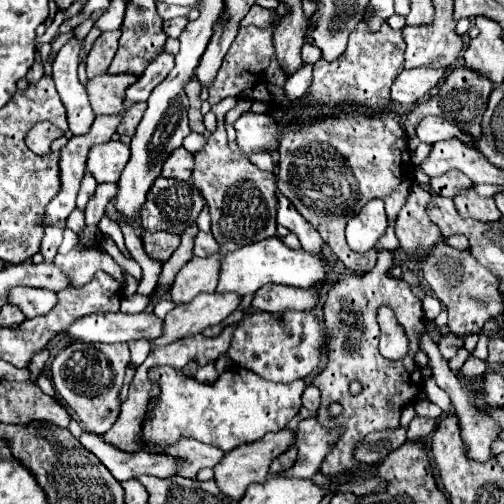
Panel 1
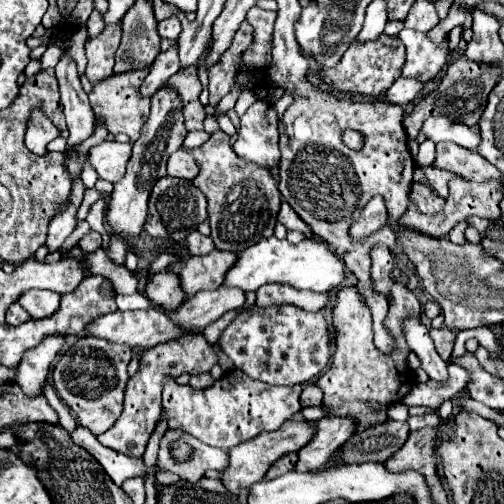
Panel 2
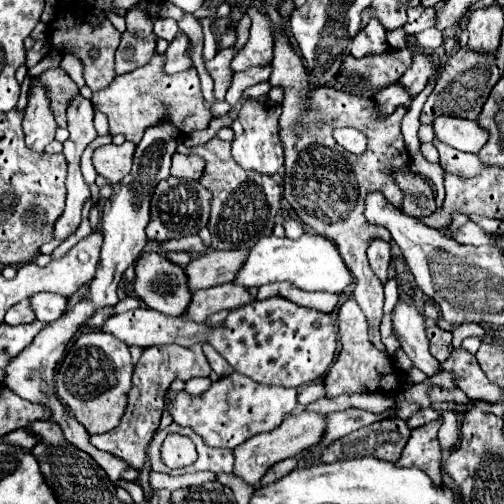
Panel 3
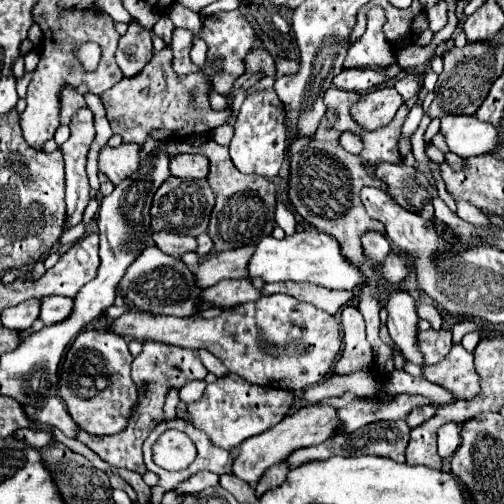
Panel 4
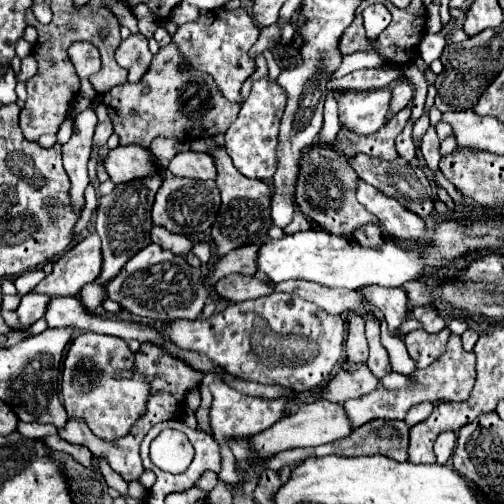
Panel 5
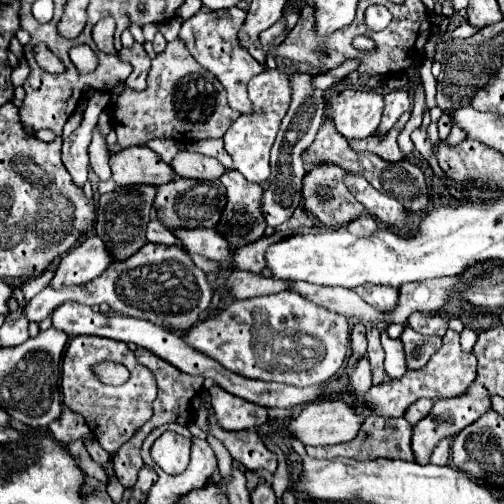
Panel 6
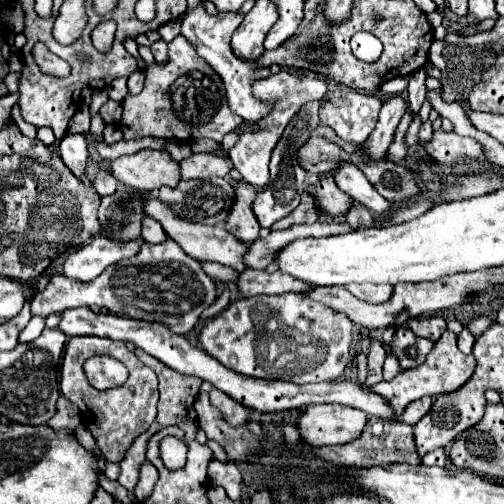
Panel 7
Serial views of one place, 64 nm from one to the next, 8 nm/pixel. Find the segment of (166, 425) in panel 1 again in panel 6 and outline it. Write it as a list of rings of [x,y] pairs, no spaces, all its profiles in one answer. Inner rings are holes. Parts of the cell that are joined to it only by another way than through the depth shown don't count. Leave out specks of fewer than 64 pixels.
[[[214,386],[214,412],[220,426],[226,430],[254,430],[268,424],[266,408],[236,398],[226,390],[220,390],[220,386]]]

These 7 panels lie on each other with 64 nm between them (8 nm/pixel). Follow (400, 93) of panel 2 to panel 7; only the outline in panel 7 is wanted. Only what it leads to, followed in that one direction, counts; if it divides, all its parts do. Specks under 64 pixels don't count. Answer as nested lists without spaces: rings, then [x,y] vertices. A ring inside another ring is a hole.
[[[328,82],[328,92],[320,100],[318,116],[320,116],[320,122],[330,126],[342,140],[352,142],[352,144],[362,144],[362,142],[368,140],[370,132],[374,130],[380,108],[382,108],[382,102],[376,96],[360,94],[356,90],[344,88],[344,86],[336,84],[336,82]]]

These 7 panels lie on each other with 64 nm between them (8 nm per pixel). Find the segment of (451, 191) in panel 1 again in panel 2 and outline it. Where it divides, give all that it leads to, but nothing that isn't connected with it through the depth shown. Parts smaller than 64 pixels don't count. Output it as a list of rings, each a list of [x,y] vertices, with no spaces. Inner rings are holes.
[[[420,166],[420,170],[424,172],[428,184],[432,186],[432,190],[440,196],[446,198],[448,196],[448,178],[454,178],[456,174],[448,172],[448,170],[436,170],[436,166]]]

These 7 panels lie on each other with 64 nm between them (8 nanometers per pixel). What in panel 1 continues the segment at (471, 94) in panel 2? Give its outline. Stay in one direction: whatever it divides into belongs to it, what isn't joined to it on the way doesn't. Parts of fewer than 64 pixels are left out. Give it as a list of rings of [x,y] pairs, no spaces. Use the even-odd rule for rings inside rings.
[[[458,66],[452,68],[444,80],[444,84],[440,86],[436,96],[430,96],[428,102],[420,102],[406,118],[404,122],[404,130],[410,138],[416,136],[416,124],[422,120],[422,116],[444,116],[448,122],[456,124],[458,128],[462,128],[464,132],[468,132],[470,136],[474,136],[476,140],[482,136],[482,116],[486,112],[486,102],[488,102],[488,94],[492,92],[492,82],[484,80],[484,76],[476,76],[476,72],[472,72],[466,66]]]

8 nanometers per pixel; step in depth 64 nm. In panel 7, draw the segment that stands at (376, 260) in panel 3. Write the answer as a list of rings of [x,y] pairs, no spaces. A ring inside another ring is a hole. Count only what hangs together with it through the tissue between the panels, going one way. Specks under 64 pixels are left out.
[[[358,202],[352,204],[352,208],[348,210],[348,214],[344,214],[344,218],[346,218],[346,222],[348,222],[350,226],[354,226],[354,228],[368,228],[368,226],[372,224],[372,214],[370,214],[370,210],[364,208],[364,206],[358,204]]]

